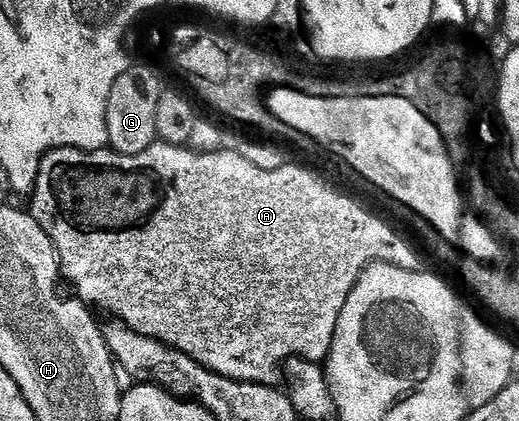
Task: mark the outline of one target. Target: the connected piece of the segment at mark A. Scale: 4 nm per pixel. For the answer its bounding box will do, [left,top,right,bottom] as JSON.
[28,146,426,385]

